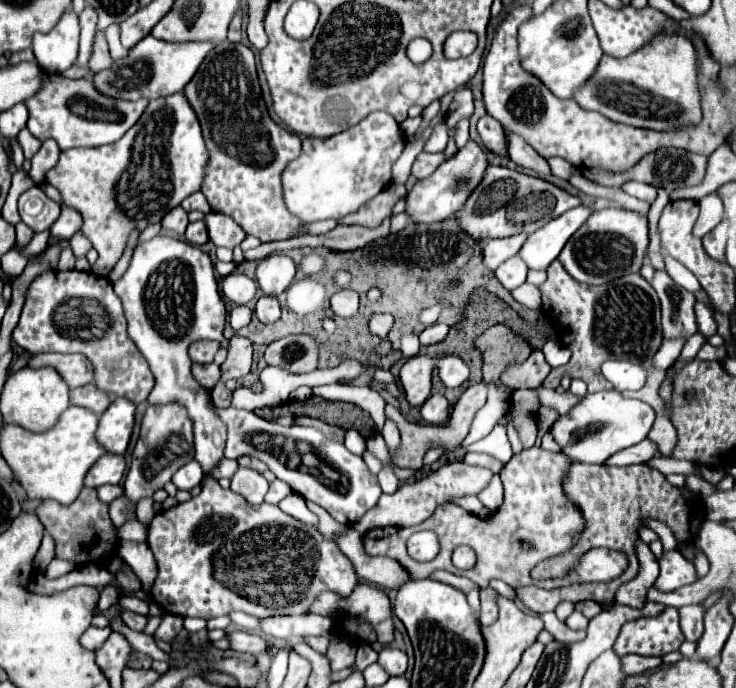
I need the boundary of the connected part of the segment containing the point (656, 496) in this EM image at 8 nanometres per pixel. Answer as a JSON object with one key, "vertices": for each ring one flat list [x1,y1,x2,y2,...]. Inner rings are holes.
{"vertices":[[571,463,571,467,565,471,565,477,563,477,563,493,569,497,571,503,575,503,581,509,581,515,585,519,585,529,581,531,579,541,567,553,547,559,534,567,531,573,532,577,537,580,559,577,575,563,575,559,581,553,585,553,593,547,617,549,617,551,625,553,629,559,629,567,609,583,577,583,571,587,559,587,559,589,541,589,541,587,529,585,529,587,515,589,521,603,535,613,555,611,557,603,563,599,569,599,573,603,593,599,601,605,611,605,615,601,617,587,637,575,637,557,635,557,633,545,637,541,637,529,641,527,641,521,645,515,667,523,675,531,679,541,695,539,699,527,703,525,701,499,685,487,681,487,681,489,671,487,659,471,647,467,645,463,631,465,631,467],[573,591,583,591,583,593,573,593]]}

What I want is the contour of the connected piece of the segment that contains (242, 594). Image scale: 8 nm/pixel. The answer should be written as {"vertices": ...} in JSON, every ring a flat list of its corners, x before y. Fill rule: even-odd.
{"vertices":[[205,477,201,487,201,493,191,501,177,503,167,511,157,513,147,531,147,543,159,569,151,587,151,597,165,613,201,619,213,619,231,611,243,611,259,619,275,615,307,615,319,593,333,591,347,597,347,593,355,589,359,577,351,561,339,551,333,539,323,537,315,527,293,519,277,505,249,505,241,495,223,489,211,477]]}

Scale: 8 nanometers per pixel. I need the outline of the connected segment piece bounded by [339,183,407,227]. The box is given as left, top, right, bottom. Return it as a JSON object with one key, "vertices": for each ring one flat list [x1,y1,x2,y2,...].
{"vertices":[[393,183,385,191,381,191,376,197,373,197,369,203,365,203,357,213,343,217,339,223,341,225,359,223,359,225,365,225,365,227,379,227,383,223,383,219,391,217,393,205,403,199,405,195,407,195,405,185]]}

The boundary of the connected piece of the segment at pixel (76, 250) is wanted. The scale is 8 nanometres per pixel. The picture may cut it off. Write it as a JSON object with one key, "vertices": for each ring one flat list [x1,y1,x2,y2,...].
{"vertices":[[78,231,69,240,71,249,76,258,85,257,86,253,92,248,91,242,82,234,81,231]]}

